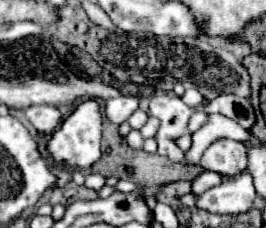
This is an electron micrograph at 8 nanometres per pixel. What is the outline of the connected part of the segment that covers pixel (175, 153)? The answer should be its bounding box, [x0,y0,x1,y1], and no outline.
[149,91,193,161]

